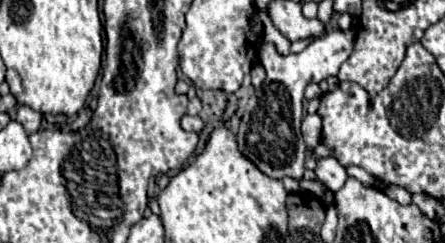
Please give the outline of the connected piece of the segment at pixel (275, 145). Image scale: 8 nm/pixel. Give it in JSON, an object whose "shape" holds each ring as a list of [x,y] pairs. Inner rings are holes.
{"shape":[[[331,29],[323,37],[311,41],[305,51],[301,53],[291,53],[291,55],[281,55],[277,53],[273,43],[263,43],[259,51],[259,59],[263,69],[267,71],[267,79],[261,85],[259,91],[249,99],[239,133],[237,133],[237,143],[239,149],[245,157],[249,157],[265,175],[273,179],[281,179],[285,175],[295,177],[301,181],[301,189],[307,193],[313,193],[315,197],[323,199],[327,193],[325,185],[319,179],[313,181],[303,181],[303,161],[305,161],[305,141],[301,133],[301,117],[304,117],[303,100],[305,87],[309,83],[319,83],[331,75],[339,73],[339,67],[351,57],[355,45],[355,33],[353,29],[341,31],[341,29]]]}

